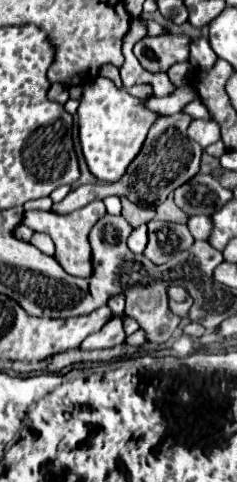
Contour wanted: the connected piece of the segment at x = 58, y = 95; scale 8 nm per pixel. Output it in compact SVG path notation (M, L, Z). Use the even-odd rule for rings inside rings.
M54 83L52 87L50 87L50 91L48 91L48 97L52 99L52 101L58 101L58 103L66 103L68 101L68 89L66 89L66 85L62 85L62 83Z

